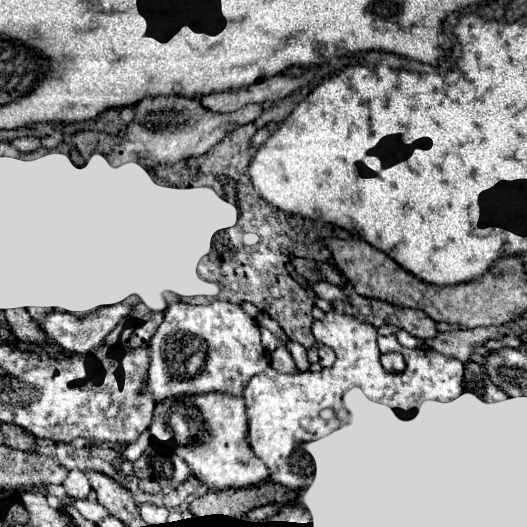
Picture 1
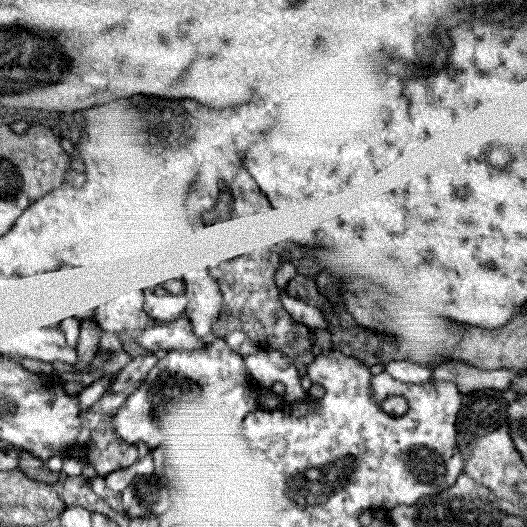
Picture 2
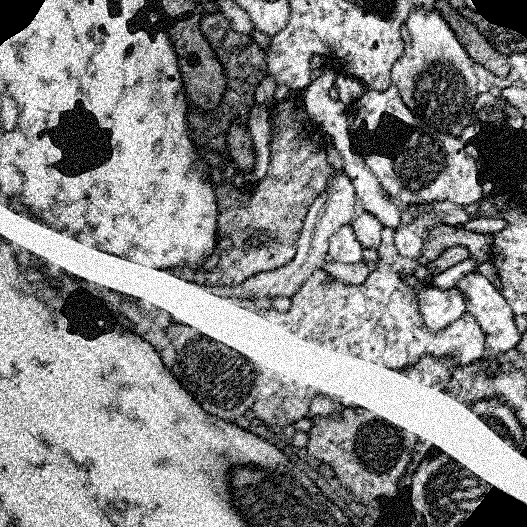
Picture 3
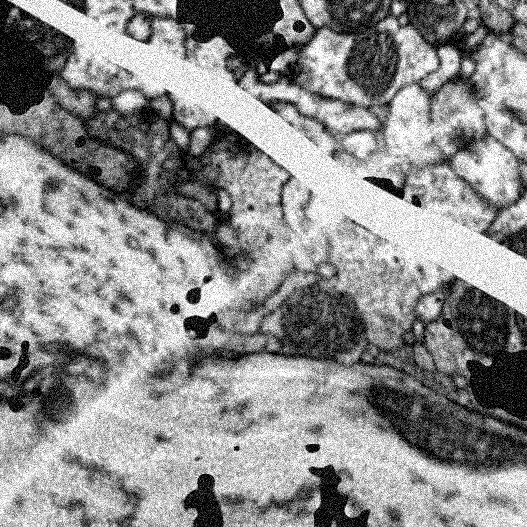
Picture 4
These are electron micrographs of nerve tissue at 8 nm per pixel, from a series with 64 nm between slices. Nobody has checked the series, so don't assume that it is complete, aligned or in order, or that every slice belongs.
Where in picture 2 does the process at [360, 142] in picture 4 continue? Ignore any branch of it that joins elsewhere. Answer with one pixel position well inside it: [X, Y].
[167, 310]

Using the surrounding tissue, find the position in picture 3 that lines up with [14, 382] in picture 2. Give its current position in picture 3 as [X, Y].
[520, 284]

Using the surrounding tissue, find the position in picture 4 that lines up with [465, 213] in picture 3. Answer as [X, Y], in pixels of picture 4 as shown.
[432, 79]

